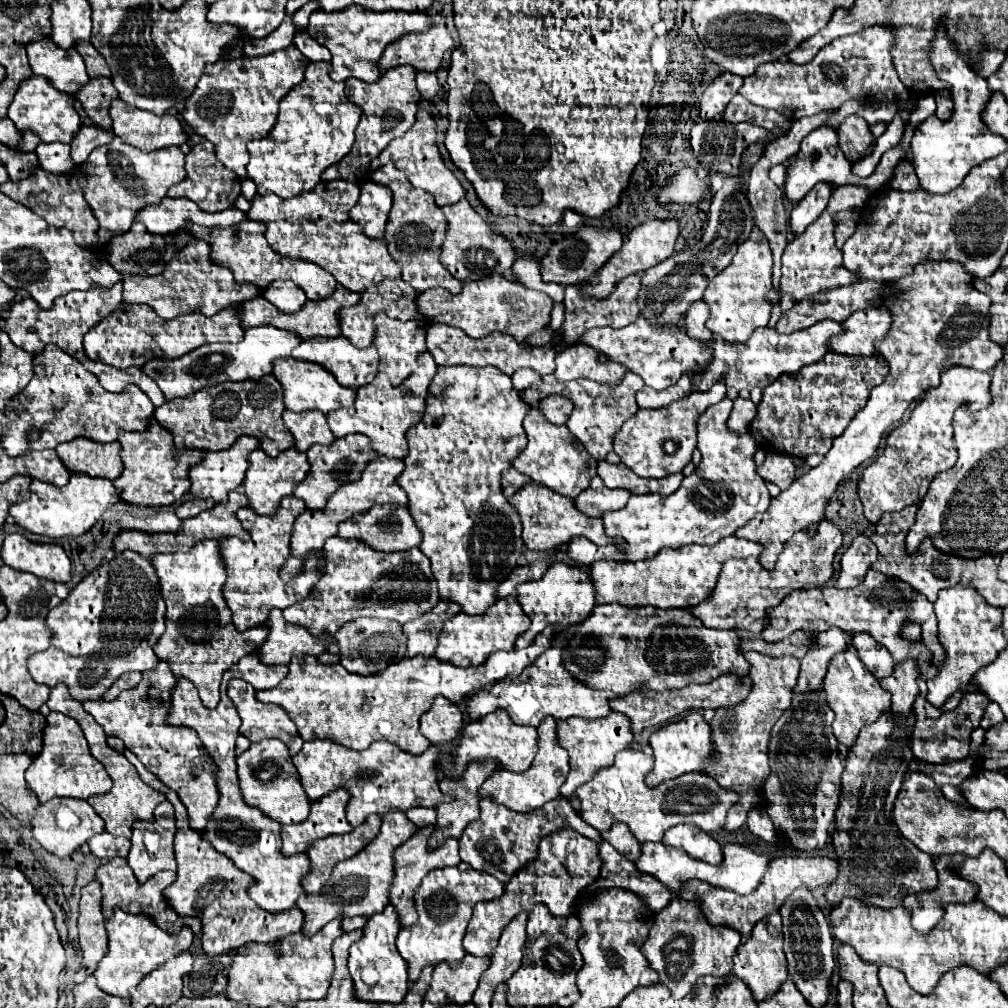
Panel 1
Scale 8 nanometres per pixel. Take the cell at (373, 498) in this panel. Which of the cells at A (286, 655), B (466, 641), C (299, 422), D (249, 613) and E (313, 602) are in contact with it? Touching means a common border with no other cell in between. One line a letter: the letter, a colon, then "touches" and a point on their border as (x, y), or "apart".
A: apart
B: apart
C: apart
D: touches (289, 550)
E: touches (326, 541)

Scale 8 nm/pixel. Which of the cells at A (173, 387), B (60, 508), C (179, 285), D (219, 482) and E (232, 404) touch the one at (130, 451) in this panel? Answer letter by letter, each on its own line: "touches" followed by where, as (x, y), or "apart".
A: apart
B: touches (116, 488)
C: apart
D: touches (189, 470)
E: touches (172, 439)

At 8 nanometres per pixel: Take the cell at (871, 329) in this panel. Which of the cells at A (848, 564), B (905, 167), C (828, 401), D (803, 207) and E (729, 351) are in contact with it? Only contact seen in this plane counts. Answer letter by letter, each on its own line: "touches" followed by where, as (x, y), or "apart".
A: apart
B: apart
C: touches (851, 356)
D: apart
E: touches (834, 335)

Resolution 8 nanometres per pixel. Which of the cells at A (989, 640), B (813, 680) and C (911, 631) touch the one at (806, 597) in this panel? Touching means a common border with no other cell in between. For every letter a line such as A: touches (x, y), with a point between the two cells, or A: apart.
A: touches (937, 641)
B: touches (835, 628)
C: touches (908, 639)

